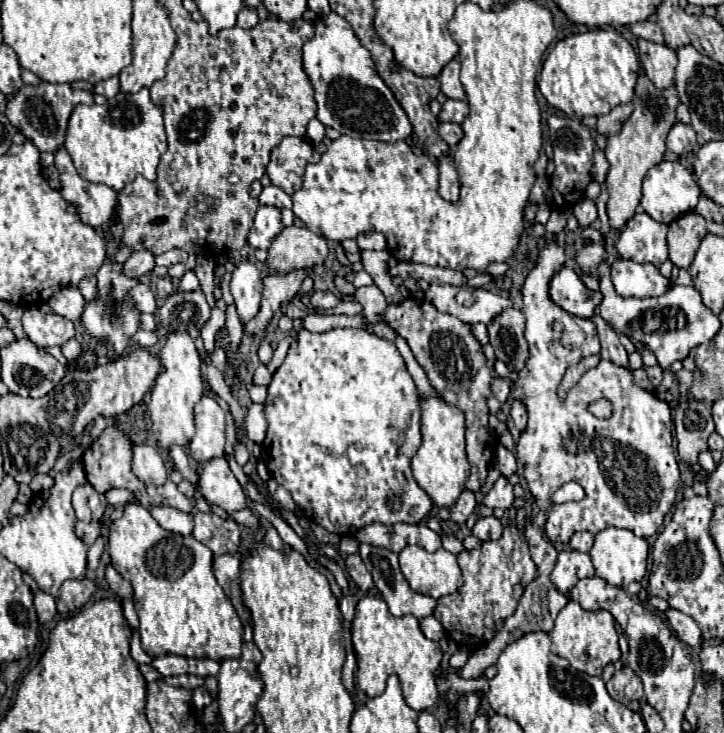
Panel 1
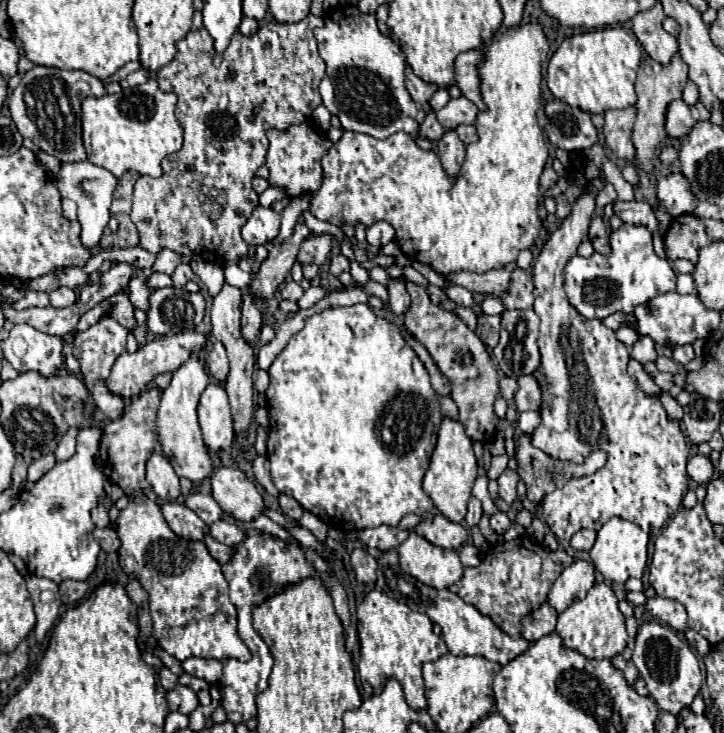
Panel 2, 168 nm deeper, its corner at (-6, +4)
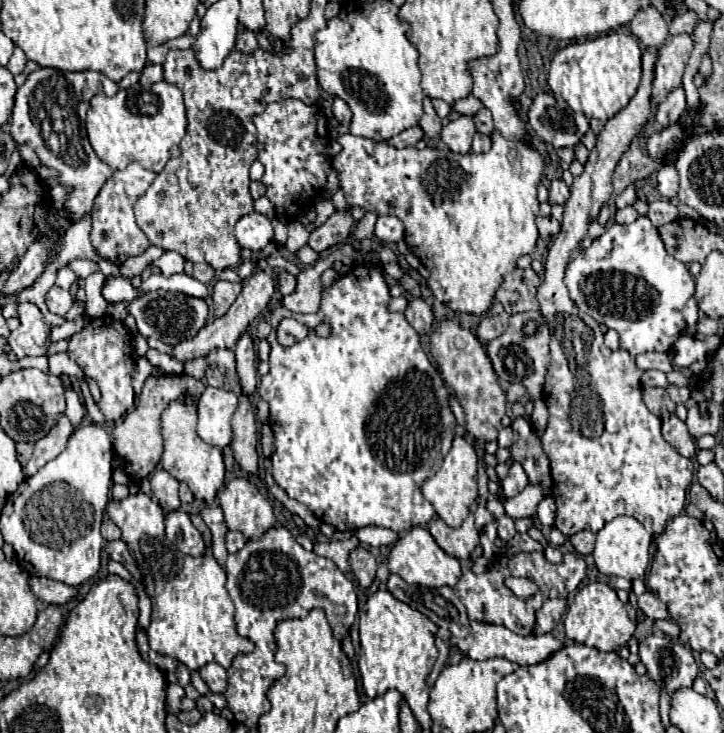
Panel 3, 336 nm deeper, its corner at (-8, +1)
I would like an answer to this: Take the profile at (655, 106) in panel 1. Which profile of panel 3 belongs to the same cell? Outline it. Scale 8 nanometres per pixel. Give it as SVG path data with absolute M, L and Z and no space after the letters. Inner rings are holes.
M687 33L671 37L657 51L657 63L655 63L653 85L651 85L653 89L651 101L655 105L665 101L665 95L669 95L673 87L681 87L681 77L683 77L691 51L693 51L693 39Z

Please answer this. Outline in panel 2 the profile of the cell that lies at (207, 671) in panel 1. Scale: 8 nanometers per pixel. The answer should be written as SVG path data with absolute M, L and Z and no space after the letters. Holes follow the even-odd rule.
M197 660L197 664L201 664L199 668L197 668L197 678L201 678L201 680L205 680L205 682L209 682L209 684L215 684L219 678L221 678L221 672L223 672L223 664L219 662L219 660Z

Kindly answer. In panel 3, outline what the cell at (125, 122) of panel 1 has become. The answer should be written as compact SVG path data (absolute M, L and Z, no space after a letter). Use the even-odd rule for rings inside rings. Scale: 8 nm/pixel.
M165 81L153 83L153 85L133 85L133 99L127 99L129 91L119 91L113 97L105 95L95 95L91 99L91 107L87 111L87 137L91 141L93 151L97 157L107 163L113 171L115 169L125 169L131 161L141 161L141 165L153 173L161 173L165 169L165 163L171 157L181 155L179 143L185 135L187 129L187 119L185 119L185 105L183 105L183 93Z

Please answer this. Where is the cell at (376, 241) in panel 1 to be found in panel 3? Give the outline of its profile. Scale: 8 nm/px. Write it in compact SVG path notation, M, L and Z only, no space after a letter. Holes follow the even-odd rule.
M377 217L375 225L375 237L381 243L397 243L403 239L403 223L397 217Z

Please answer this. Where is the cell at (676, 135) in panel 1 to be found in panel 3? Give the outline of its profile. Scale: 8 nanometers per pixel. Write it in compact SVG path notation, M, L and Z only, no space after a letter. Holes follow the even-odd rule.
M679 87L679 89L671 91L669 97L657 107L655 121L661 127L671 127L673 123L679 121L683 111L685 111L685 91L683 91L683 87Z

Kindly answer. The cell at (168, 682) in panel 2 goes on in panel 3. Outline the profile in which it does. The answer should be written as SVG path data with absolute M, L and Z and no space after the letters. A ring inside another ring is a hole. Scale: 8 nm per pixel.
M169 683L167 685L167 711L169 715L179 715L181 709L179 709L179 701L183 697L183 687L179 683Z

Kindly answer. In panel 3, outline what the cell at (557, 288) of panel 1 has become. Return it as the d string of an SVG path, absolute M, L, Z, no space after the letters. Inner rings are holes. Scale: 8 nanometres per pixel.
M639 217L629 225L611 223L589 249L579 249L565 269L565 285L571 293L573 303L583 313L591 315L597 323L615 329L621 337L621 347L627 349L633 357L645 351L671 349L683 329L683 305L695 291L695 281L689 275L687 265L665 251L659 231L647 217Z

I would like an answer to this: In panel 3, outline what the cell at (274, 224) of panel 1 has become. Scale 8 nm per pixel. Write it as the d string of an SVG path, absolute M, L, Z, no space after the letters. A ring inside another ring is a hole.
M253 211L239 219L235 225L235 237L241 247L251 251L261 251L273 241L273 225L271 219Z

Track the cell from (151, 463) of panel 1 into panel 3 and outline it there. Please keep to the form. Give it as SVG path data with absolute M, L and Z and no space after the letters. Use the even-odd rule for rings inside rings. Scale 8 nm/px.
M157 469L151 475L151 493L157 497L165 513L179 509L179 481L173 479L165 469Z

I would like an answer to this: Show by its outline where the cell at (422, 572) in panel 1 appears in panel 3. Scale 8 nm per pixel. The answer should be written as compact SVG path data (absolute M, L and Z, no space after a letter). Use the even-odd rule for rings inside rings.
M413 527L409 533L405 533L391 549L389 553L389 571L403 577L407 583L423 585L423 587L455 587L455 583L461 579L461 567L459 561L451 555L447 555L431 537L431 533L423 527Z

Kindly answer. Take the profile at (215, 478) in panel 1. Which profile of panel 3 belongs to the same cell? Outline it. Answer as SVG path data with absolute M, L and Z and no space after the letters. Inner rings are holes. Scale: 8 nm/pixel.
M235 477L219 491L219 505L231 531L241 531L245 539L259 539L273 527L275 515L271 503L247 479Z

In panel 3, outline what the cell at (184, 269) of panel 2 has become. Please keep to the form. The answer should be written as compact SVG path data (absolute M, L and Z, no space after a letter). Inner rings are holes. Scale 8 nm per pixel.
M187 261L185 263L185 273L189 277L199 279L201 283L209 283L215 277L215 271L213 271L213 267L209 267L209 263L191 263L191 261Z

